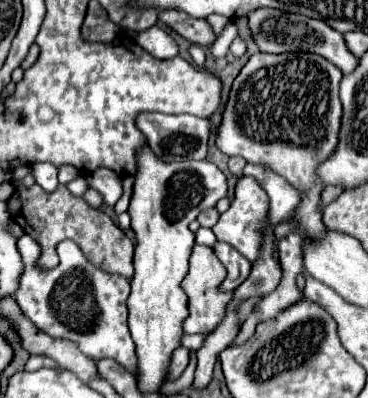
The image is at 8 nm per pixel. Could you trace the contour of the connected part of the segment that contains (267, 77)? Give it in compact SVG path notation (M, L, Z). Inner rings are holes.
M256 52L234 78L222 122L216 130L218 150L274 170L302 192L302 202L296 210L300 218L298 230L310 236L322 236L324 232L318 208L322 184L314 180L314 168L326 160L338 144L342 116L338 98L340 78L342 72L318 54Z

